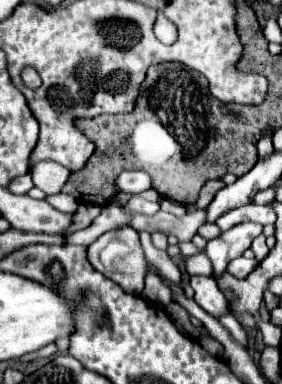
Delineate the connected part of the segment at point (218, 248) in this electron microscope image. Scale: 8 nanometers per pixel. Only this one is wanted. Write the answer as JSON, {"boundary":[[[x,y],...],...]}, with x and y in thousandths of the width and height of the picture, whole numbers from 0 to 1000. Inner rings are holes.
{"boundary":[[[844,583],[787,604],[787,615],[745,625],[723,656],[752,682],[752,698],[759,698],[752,719],[773,729],[801,708],[801,693],[816,688],[816,677],[851,672],[858,656],[887,646],[894,625],[922,609],[929,609],[922,583]]]}

